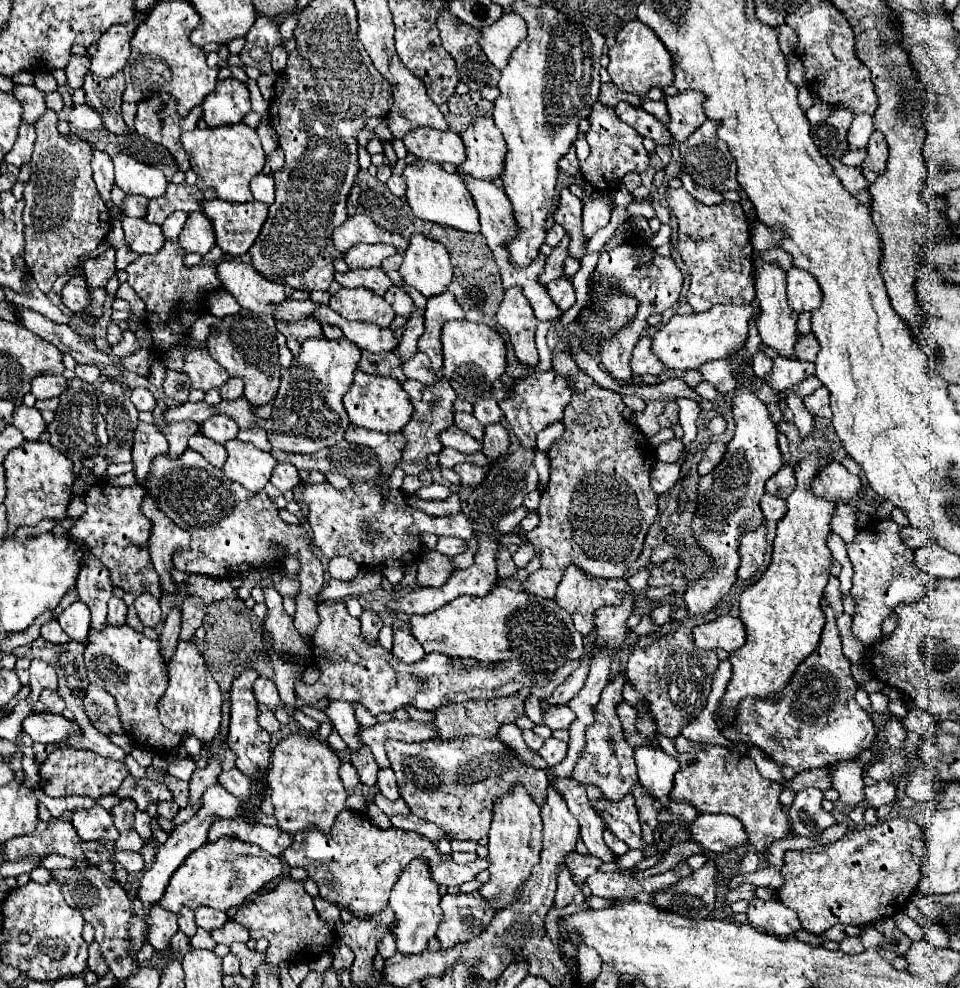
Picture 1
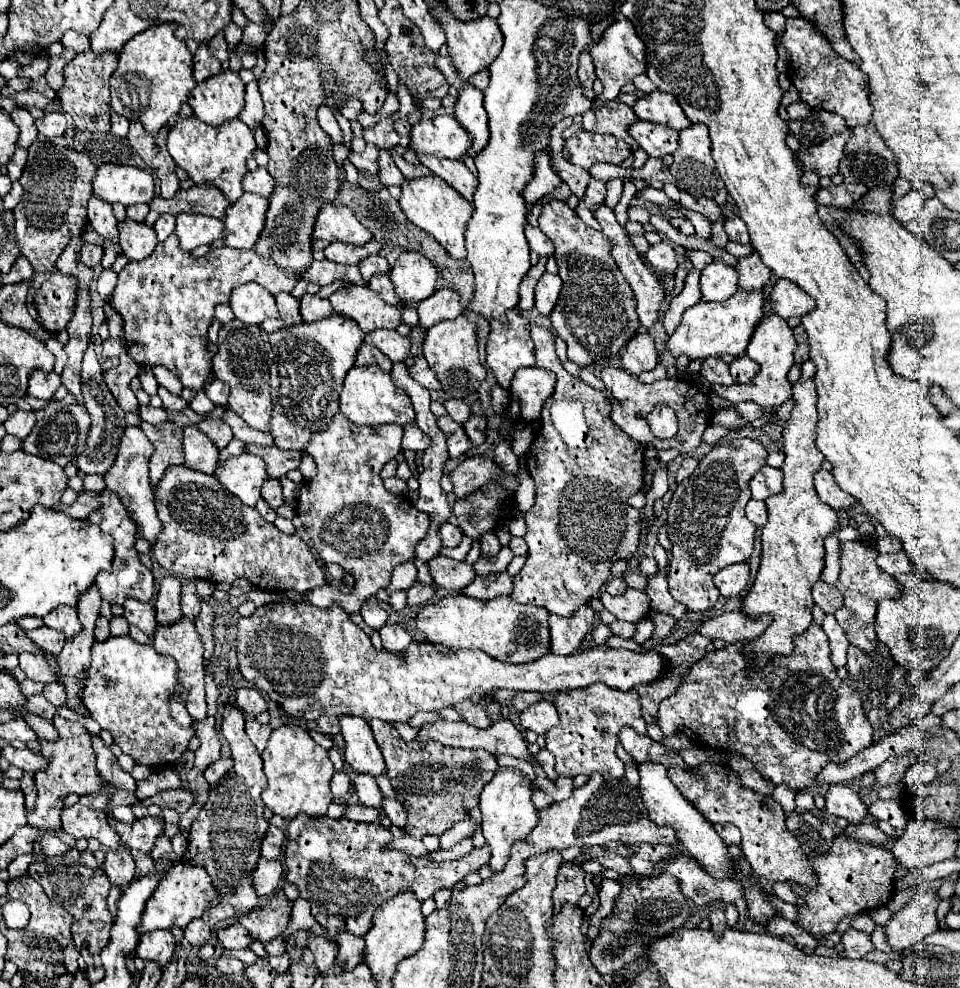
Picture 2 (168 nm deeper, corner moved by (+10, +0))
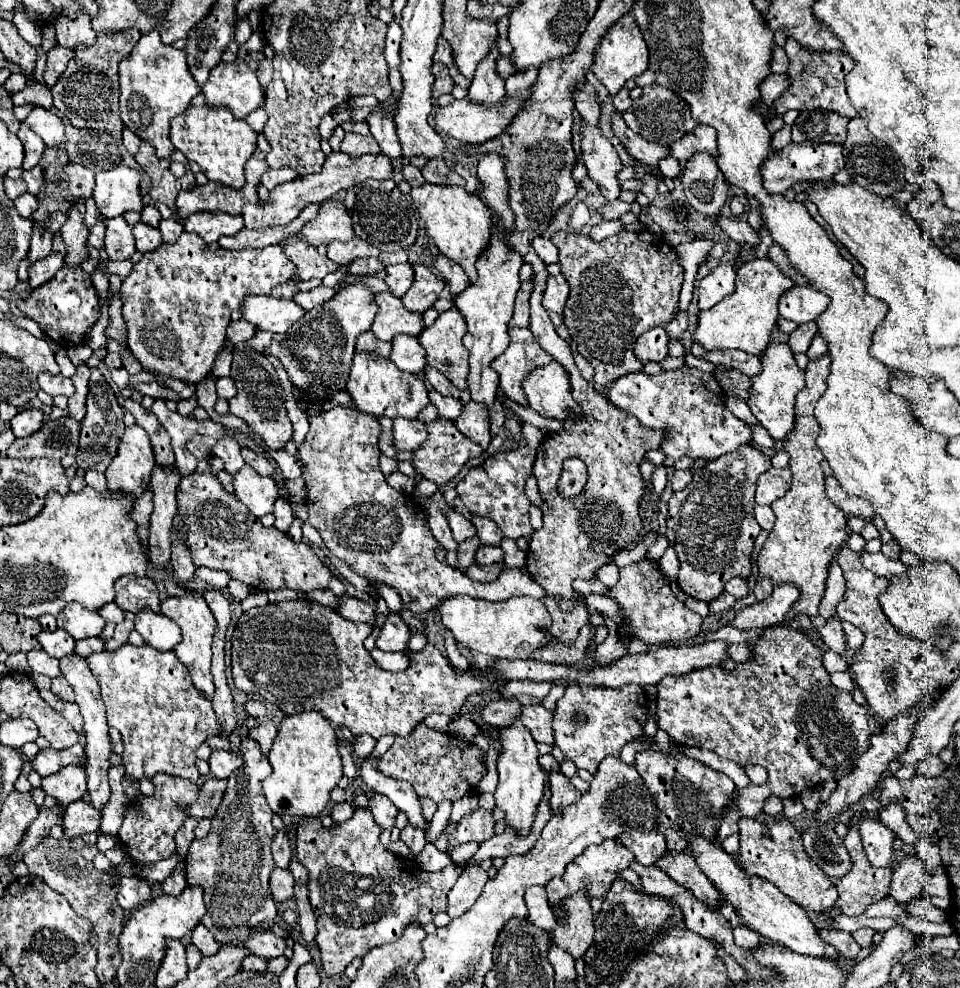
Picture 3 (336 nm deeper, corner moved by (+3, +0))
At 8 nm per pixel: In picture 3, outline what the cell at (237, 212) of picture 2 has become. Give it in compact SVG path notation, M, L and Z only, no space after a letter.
M332 152L326 156L322 172L280 184L278 188L274 188L270 192L268 202L242 206L242 218L244 218L246 228L250 228L250 230L260 230L260 228L268 228L268 226L284 226L284 224L290 224L294 218L298 218L300 212L308 204L322 204L324 200L336 196L340 190L356 188L360 182L368 180L368 178L388 180L388 178L392 178L392 174L394 174L394 164L386 154L378 154L378 156L368 154L368 156L360 156L360 158L352 160L350 156L344 156L344 152Z

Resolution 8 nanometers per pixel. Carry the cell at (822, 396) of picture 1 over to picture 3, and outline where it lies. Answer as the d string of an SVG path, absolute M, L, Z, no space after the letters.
M758 424L758 426L752 426L752 432L754 432L754 442L757 445L776 450L776 444L774 444L774 440L766 428L762 428L762 426Z

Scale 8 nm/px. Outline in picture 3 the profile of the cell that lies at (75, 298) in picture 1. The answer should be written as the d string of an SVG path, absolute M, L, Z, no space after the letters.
M68 266L60 268L58 274L40 288L34 288L28 300L18 300L16 306L24 316L36 320L42 332L62 348L84 344L90 328L96 324L100 316L100 296L90 280L90 274L82 268Z

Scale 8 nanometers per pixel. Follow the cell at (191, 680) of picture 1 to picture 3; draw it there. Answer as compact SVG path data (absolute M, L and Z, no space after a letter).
M188 590L184 596L170 596L160 606L162 606L162 614L168 616L170 620L174 620L182 628L182 642L174 648L176 656L180 658L180 662L184 662L188 666L194 686L200 692L204 692L208 700L212 700L214 682L212 682L212 674L210 674L210 660L212 660L210 644L212 644L212 634L216 630L214 614L210 612L204 596L196 590Z

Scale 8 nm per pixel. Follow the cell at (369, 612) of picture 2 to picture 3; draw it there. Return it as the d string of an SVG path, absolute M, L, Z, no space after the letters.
M340 596L334 610L340 616L344 616L346 620L352 620L352 622L370 622L370 624L374 624L374 616L376 616L370 602L364 602L364 600L352 598L352 596Z

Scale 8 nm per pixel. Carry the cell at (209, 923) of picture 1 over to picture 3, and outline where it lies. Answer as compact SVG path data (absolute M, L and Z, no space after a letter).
M198 924L198 926L192 930L190 942L202 952L202 956L212 956L212 954L218 952L218 948L220 948L220 944L214 940L214 936L208 932L208 928L202 926L202 924Z

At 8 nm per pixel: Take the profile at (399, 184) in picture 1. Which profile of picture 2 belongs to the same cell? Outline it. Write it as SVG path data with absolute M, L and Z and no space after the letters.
M383 150L379 154L379 172L377 172L377 176L379 176L379 180L381 180L381 184L385 188L389 188L389 186L401 186L401 182L405 180L403 174L399 172L399 168L395 166L389 150Z

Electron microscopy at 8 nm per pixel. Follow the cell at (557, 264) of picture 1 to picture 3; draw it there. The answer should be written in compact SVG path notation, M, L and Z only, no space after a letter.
M532 282L524 284L520 290L518 290L518 296L516 296L516 308L514 308L514 316L510 318L510 328L518 326L518 328L528 328L528 322L530 322L530 314L528 314L528 298L530 298L530 292L532 292Z

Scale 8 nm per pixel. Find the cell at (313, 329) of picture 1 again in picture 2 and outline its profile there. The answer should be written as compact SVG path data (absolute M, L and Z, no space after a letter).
M277 294L275 300L277 300L277 308L279 308L279 318L277 320L263 322L261 324L263 330L267 330L271 334L271 332L277 332L281 328L295 326L295 324L301 324L303 322L301 312L299 312L299 300L297 298L293 298L291 294Z

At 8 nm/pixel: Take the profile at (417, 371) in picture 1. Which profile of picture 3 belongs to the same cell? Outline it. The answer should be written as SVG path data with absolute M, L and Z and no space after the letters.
M426 366L424 372L426 372L426 380L430 382L430 386L432 386L434 390L438 390L442 396L452 396L452 398L456 398L456 400L464 400L464 404L470 400L468 390L458 390L458 388L454 388L454 384L450 384L450 380L448 380L444 374L440 374L436 368Z

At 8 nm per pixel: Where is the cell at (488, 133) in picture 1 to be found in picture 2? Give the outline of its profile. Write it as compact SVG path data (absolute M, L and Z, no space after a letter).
M465 84L459 90L459 98L455 104L455 118L471 134L471 148L467 150L467 154L461 156L461 160L465 162L467 156L475 158L489 142L489 126L487 126L487 112L483 108L483 92Z

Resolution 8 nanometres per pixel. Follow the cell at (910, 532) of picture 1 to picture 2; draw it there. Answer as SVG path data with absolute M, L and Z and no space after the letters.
M885 536L885 538L877 540L877 548L879 548L879 552L899 552L899 550L903 550L901 540L895 540L893 536Z

